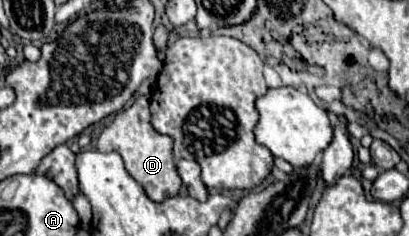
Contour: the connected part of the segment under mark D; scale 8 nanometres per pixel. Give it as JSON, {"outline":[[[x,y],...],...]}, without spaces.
{"outline":[[[145,96],[137,98],[129,108],[119,112],[115,116],[115,122],[107,126],[99,140],[97,140],[99,152],[119,152],[127,172],[143,186],[145,194],[153,202],[163,202],[169,196],[175,196],[181,188],[179,174],[175,170],[175,160],[171,154],[171,138],[155,134],[151,126],[151,114],[149,114],[149,100]]]}

